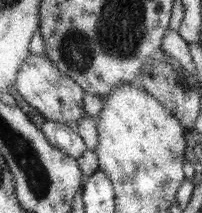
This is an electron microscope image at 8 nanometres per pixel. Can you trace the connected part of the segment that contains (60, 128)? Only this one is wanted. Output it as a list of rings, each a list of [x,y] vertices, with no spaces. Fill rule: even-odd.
[[[45,121],[40,129],[52,145],[55,145],[56,148],[72,158],[77,159],[83,152],[88,150],[86,140],[80,136],[74,127],[61,122]]]

